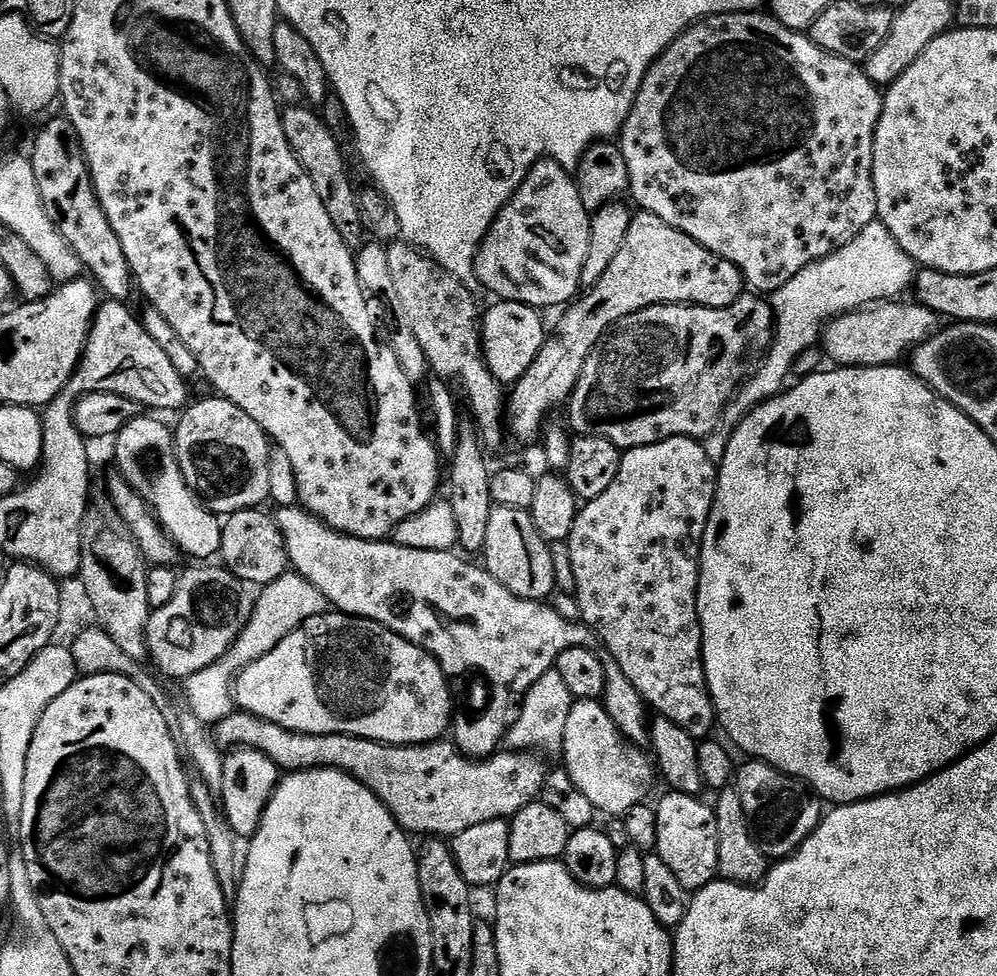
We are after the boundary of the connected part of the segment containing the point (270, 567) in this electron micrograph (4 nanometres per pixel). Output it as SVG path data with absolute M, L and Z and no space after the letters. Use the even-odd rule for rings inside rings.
M247 508L241 512L233 512L223 521L219 559L223 567L249 586L273 584L290 568L282 530L278 530L275 519L269 513L267 516L260 508Z

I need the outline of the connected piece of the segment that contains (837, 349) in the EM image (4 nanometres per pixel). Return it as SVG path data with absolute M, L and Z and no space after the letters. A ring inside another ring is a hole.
M886 300L878 304L870 304L866 308L859 308L853 312L847 312L841 316L835 316L833 320L828 321L823 333L822 333L822 349L825 357L829 361L833 360L831 363L836 366L843 366L846 368L879 368L881 366L892 366L900 360L909 355L909 352L913 348L917 348L918 345L924 343L924 341L929 340L932 337L933 332L937 331L938 328L938 317L935 312L932 312L925 304L919 302L911 302L912 304L900 304L904 302L897 302L896 300Z

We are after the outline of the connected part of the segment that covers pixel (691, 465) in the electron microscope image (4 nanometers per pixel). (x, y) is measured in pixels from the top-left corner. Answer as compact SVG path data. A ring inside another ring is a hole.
M690 436L627 449L620 457L618 474L610 487L577 511L566 541L574 566L574 595L581 607L580 620L596 633L601 645L608 647L607 655L622 666L622 674L634 682L634 690L638 690L645 705L697 738L711 737L712 727L715 729L718 724L704 669L696 597L700 547L714 506L717 475L717 461L706 454L699 439Z

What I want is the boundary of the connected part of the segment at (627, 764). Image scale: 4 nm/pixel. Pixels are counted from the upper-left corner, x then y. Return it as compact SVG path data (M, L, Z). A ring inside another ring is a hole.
M600 700L573 701L563 742L563 765L582 794L593 802L597 813L620 818L632 806L641 804L648 798L647 795L654 786L654 778L656 779L655 765L641 747L626 743Z

